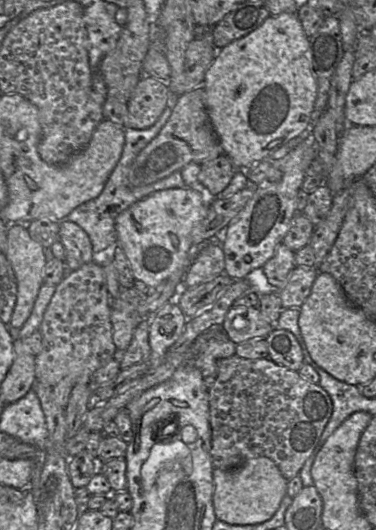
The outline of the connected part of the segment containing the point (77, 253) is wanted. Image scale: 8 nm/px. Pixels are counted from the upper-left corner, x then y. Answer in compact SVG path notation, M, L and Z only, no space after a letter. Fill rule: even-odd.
M63 220L59 225L59 241L65 249L67 272L94 261L94 252L88 234L76 223Z

